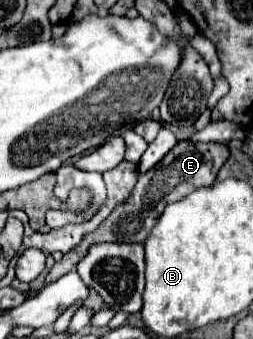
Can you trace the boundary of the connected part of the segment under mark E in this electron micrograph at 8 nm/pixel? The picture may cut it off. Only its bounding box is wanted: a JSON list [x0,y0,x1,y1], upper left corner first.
[45,141,227,283]

